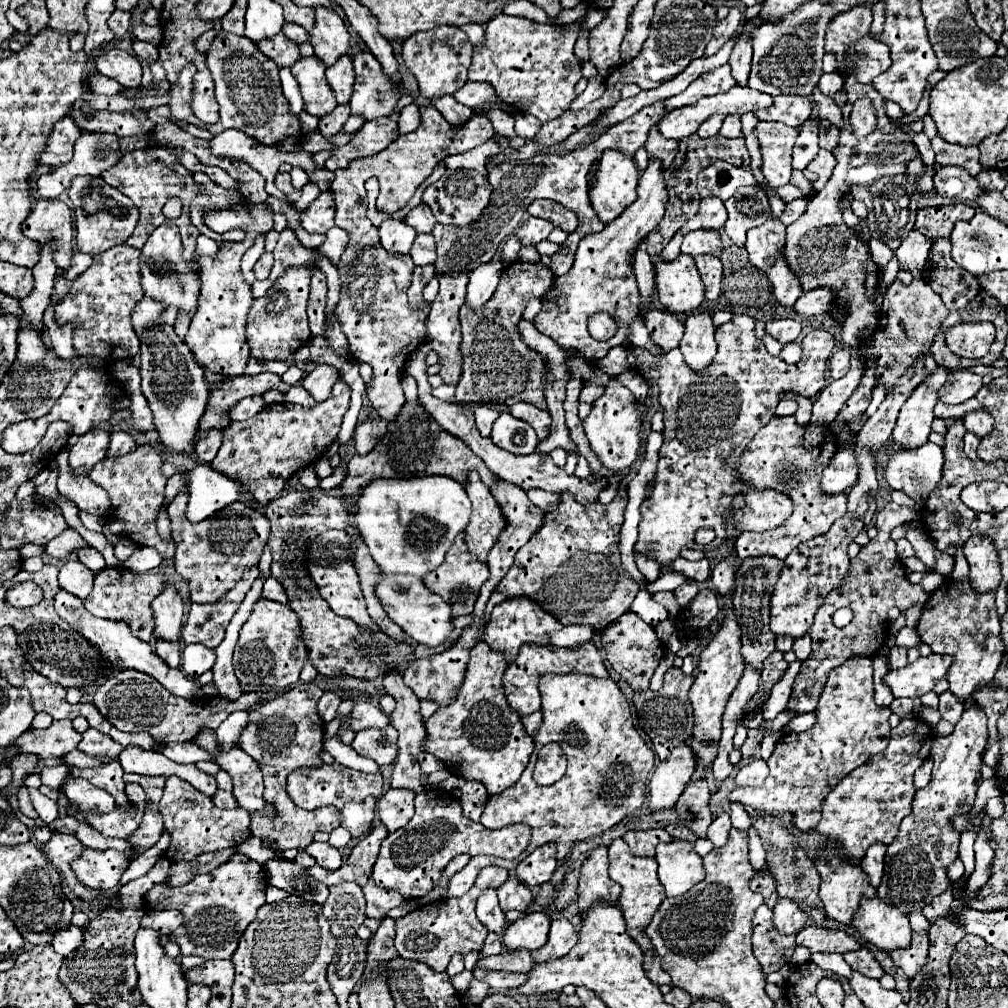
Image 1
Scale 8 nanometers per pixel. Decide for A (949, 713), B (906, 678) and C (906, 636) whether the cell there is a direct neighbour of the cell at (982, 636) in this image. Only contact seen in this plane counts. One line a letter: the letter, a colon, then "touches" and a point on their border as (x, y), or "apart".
A: touches (956, 695)
B: touches (948, 656)
C: touches (918, 634)

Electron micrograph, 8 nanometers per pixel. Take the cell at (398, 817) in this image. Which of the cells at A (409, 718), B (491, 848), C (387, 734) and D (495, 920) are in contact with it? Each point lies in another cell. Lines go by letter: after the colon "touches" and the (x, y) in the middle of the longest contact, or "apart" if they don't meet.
A: touches (404, 788)
B: touches (410, 819)
C: apart
D: apart

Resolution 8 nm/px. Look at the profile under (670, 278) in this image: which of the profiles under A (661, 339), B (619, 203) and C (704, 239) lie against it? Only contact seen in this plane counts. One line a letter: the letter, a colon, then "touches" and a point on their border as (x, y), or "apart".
A: touches (673, 313)
B: apart
C: touches (687, 254)

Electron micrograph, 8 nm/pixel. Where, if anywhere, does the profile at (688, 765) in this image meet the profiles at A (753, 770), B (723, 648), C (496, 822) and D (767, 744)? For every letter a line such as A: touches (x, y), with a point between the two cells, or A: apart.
A: apart
B: touches (694, 753)
C: touches (648, 781)
D: apart

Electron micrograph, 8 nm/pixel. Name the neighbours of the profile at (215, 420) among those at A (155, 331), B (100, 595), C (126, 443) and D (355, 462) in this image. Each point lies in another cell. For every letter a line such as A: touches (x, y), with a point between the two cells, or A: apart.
A: touches (202, 413)
B: apart
C: apart
D: apart

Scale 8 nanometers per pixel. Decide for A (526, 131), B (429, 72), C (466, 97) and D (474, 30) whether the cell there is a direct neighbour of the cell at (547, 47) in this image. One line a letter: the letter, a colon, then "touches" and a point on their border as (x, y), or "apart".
A: touches (530, 114)
B: touches (470, 63)
C: touches (485, 82)
D: touches (483, 39)

